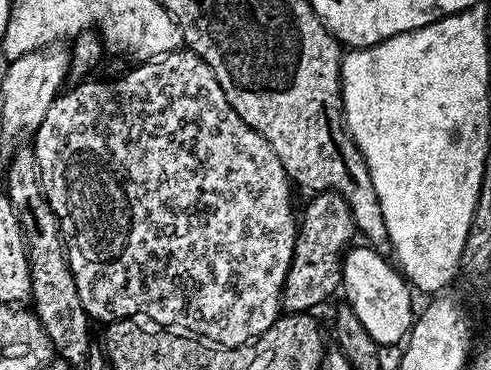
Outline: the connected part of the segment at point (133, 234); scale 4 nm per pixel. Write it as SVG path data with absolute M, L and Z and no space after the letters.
M176 51L167 53L163 57L156 57L153 61L136 64L131 68L135 69L129 70L124 77L119 77L116 81L87 79L82 84L60 92L55 102L49 107L49 111L45 111L45 119L41 119L39 128L33 133L33 138L35 137L33 148L39 169L39 181L43 185L43 193L47 197L49 207L53 209L55 217L59 220L59 231L63 235L63 248L67 251L67 262L73 271L73 279L77 283L77 295L81 295L81 303L85 307L88 318L94 319L96 322L99 320L103 321L102 323L110 323L124 319L135 319L140 316L138 313L151 313L152 319L157 323L156 326L178 327L188 334L198 335L219 347L232 349L238 345L250 345L265 331L269 331L269 327L273 327L273 323L281 315L283 285L287 282L287 272L293 259L297 232L297 213L296 210L295 213L291 210L292 182L288 178L285 167L281 167L281 159L277 159L277 155L273 155L273 147L269 147L269 143L265 143L265 139L261 139L261 135L257 135L257 131L253 131L253 127L249 127L245 123L245 119L241 119L241 115L237 115L237 111L233 111L229 99L225 99L225 91L221 91L221 83L217 83L217 75L213 75L213 71L205 63L205 59L201 59L196 53L190 51Z

